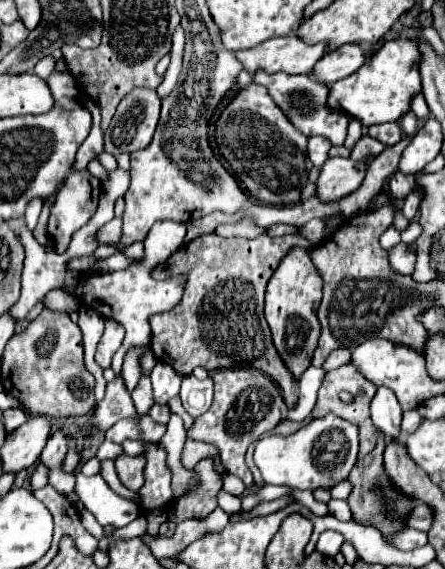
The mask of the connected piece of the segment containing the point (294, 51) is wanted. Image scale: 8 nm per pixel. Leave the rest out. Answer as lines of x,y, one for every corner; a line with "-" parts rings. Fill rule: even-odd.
286,35
286,37
274,37
266,43
260,43
258,47
250,51
238,51
236,59
244,65
248,73
254,73
258,69
270,73
288,73
288,75
298,75
298,73
308,73
316,65
318,59
324,57
326,45
306,45
302,39
296,35

